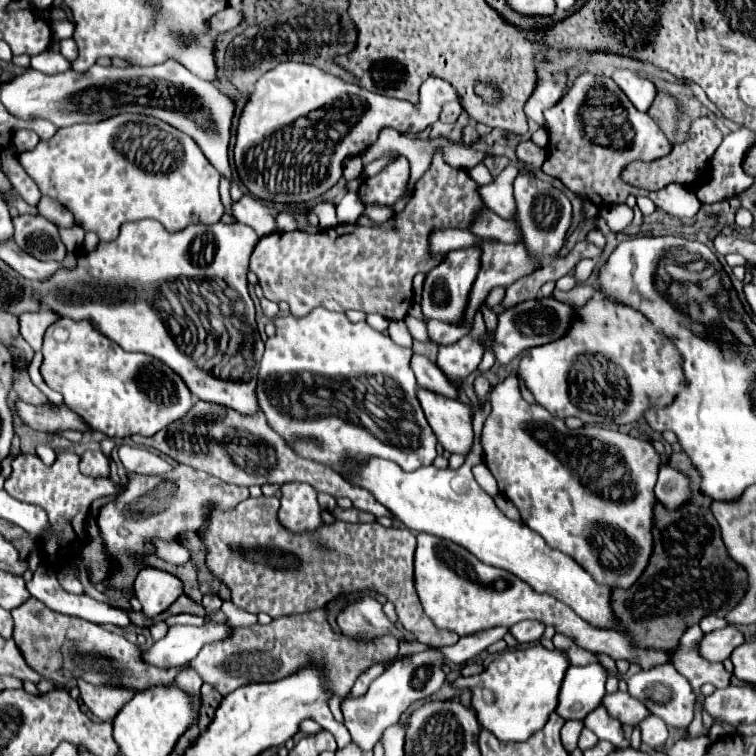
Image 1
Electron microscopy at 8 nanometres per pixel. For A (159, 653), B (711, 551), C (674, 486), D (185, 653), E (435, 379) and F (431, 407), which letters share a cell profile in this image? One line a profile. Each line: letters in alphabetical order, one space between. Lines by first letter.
A D
B
C
E
F

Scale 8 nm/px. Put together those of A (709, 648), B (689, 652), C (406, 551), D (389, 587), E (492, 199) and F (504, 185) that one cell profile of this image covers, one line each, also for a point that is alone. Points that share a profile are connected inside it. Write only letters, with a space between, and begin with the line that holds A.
A
B
C D
E F

